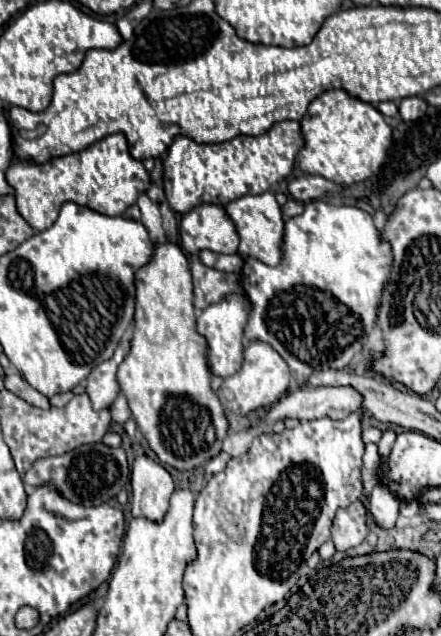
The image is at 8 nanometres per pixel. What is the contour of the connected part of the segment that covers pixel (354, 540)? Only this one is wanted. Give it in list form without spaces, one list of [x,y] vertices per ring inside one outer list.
[[[356,500],[350,506],[340,508],[336,512],[336,518],[330,528],[336,550],[344,552],[352,546],[358,546],[366,538],[366,534],[368,534],[366,516],[368,516],[368,510],[362,504],[362,500]]]

